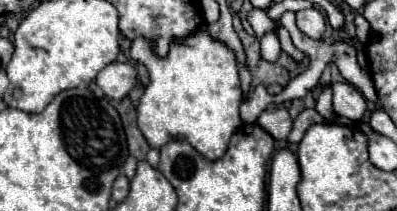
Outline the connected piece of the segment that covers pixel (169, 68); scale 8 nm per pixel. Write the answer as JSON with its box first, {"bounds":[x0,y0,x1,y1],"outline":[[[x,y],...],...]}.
{"bounds":[129,26,243,160],"outline":[[[203,26],[193,38],[177,42],[167,58],[153,58],[153,50],[149,50],[145,38],[135,38],[131,42],[129,56],[143,62],[149,72],[149,84],[145,86],[137,108],[137,124],[149,146],[159,150],[169,138],[175,138],[189,142],[205,160],[219,160],[227,150],[229,138],[241,126],[239,106],[243,92],[235,54],[213,40]]]}

